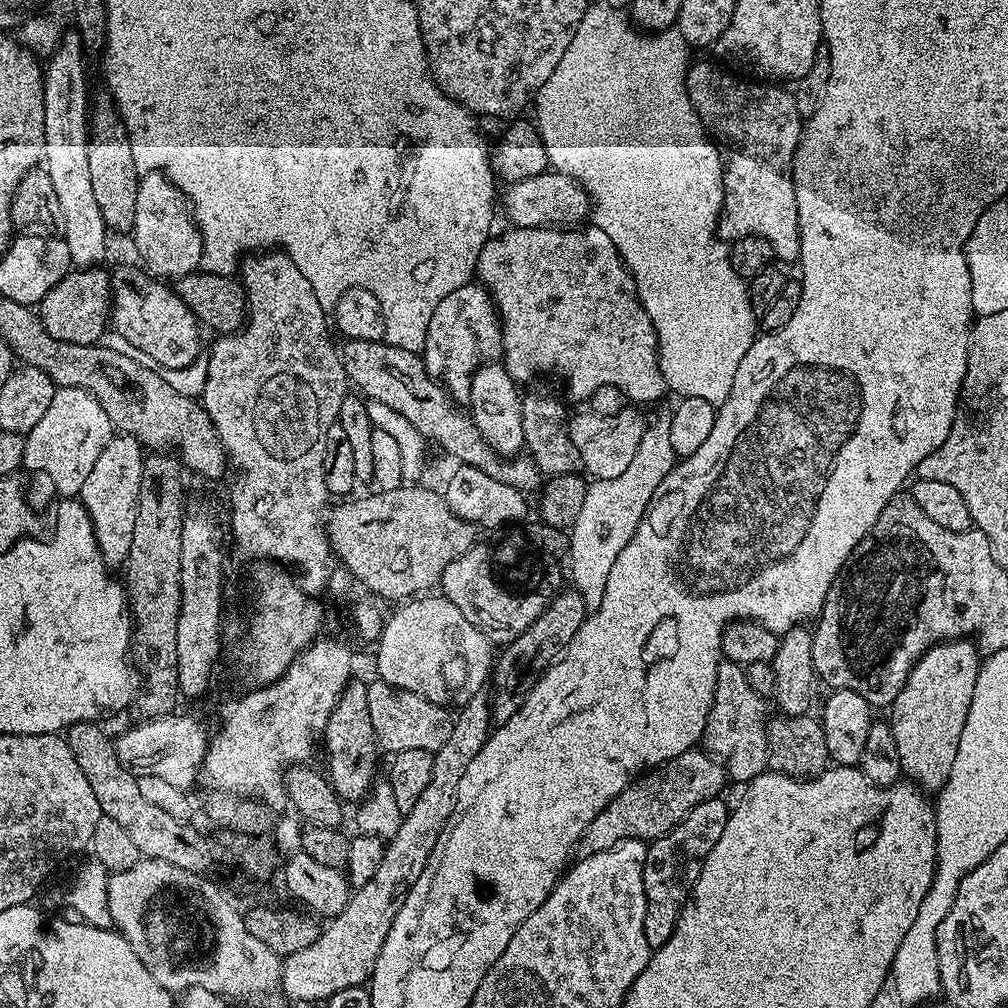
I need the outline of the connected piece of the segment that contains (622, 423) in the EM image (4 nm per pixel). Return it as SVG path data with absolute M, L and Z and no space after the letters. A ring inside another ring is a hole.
M625 406L617 416L599 416L597 412L585 410L569 419L570 442L574 442L583 471L592 480L614 479L633 461L646 429L646 421L635 410L635 407Z

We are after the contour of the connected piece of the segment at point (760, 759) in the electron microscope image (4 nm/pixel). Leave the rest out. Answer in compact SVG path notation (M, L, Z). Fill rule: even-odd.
M725 659L718 666L718 678L714 686L714 702L710 706L708 721L704 727L703 747L711 755L715 756L724 766L724 770L729 781L741 780L747 782L754 777L760 776L768 768L768 722L769 717L764 716L765 697L758 694L758 690L750 687L750 682L746 682L746 674L741 665L734 661Z

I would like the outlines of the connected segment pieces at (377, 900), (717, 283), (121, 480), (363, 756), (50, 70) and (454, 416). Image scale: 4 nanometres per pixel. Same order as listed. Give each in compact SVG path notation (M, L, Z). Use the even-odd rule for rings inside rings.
M484 694L471 696L455 713L450 738L446 738L446 742L442 742L433 755L434 770L430 770L430 782L426 790L422 790L418 802L414 802L412 809L404 813L398 834L387 841L384 857L382 862L378 862L374 878L349 895L346 910L331 917L321 927L320 937L310 942L306 950L283 957L280 965L283 995L288 995L292 1000L301 1000L304 1004L311 1000L326 1002L338 990L346 990L346 986L367 985L371 981L378 954L382 954L382 942L386 942L386 934L390 934L390 926L394 926L394 918L406 894L414 882L418 882L418 874L426 870L426 862L454 810L458 782L462 782L462 774L466 774L466 766L470 766L474 754L478 754L478 750L482 750L488 741L493 724L490 700Z
M589 7L584 13L582 22L578 22L578 30L574 30L574 39L570 41L566 54L562 54L554 74L546 78L546 86L542 86L534 97L534 109L536 108L534 123L542 142L546 145L549 165L555 171L574 178L584 187L590 201L591 223L606 230L610 242L614 242L618 254L624 259L628 273L634 278L636 296L656 331L656 346L660 349L660 369L664 375L665 385L671 391L673 388L678 394L677 397L706 398L706 402L719 406L726 402L730 386L734 386L738 362L742 362L746 350L750 350L753 340L758 335L758 316L752 311L747 283L736 273L730 262L729 245L718 235L720 212L724 209L724 164L722 152L720 156L719 150L712 145L713 137L706 131L704 121L700 119L696 107L690 102L688 52L690 53L690 46L678 30L661 30L655 34L645 34L637 30L633 21L619 8Z
M113 435L112 441L98 454L94 470L82 482L78 497L90 514L96 541L105 562L110 566L123 565L130 554L130 541L134 539L134 514L138 510L138 494L142 486L142 470L146 452L133 436Z
M353 678L342 690L330 718L326 722L322 733L322 748L328 751L328 768L326 775L340 796L341 801L360 802L368 795L372 788L373 780L377 779L376 752L378 745L374 734L374 722L370 722L370 706L366 706L368 684Z
M65 31L60 44L47 57L44 73L44 160L50 182L58 193L64 230L62 238L70 249L70 258L77 269L103 265L108 252L110 233L102 222L102 210L94 198L90 183L90 95L88 72L84 69L86 45L79 31Z
M345 339L342 344L344 369L349 381L356 384L368 400L385 403L391 409L404 415L407 421L418 430L425 441L437 444L444 452L449 452L456 462L463 462L514 486L518 491L532 494L541 487L542 473L536 463L527 455L520 454L515 458L502 458L482 438L478 426L471 415L459 412L457 401L426 370L423 359L410 350L381 341L360 341Z

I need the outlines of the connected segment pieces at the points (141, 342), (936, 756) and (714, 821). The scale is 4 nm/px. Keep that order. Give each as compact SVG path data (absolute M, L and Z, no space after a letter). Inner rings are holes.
M124 264L121 268L111 269L110 275L112 277L112 315L110 317L110 324L111 327L117 332L122 338L126 338L126 342L130 342L130 346L132 348L140 349L141 353L153 365L159 366L161 369L164 370L171 370L174 368L189 368L194 361L201 355L200 353L200 331L202 331L201 325L198 323L196 319L196 315L188 309L186 306L186 302L182 302L182 298L176 295L175 291L171 287L168 288L166 285L167 283L161 282L157 277L149 274L143 267L135 266L136 268L131 268L130 265Z
M971 639L935 644L912 667L898 698L890 705L901 773L925 793L938 793L950 777L981 663L981 653Z
M723 799L703 800L678 826L674 826L664 836L648 844L648 857L644 867L644 889L646 890L646 942L655 950L666 946L674 934L674 926L678 922L680 912L684 909L688 895L698 882L698 874L702 874L702 866L722 838L722 830L726 830L726 822L730 811Z

